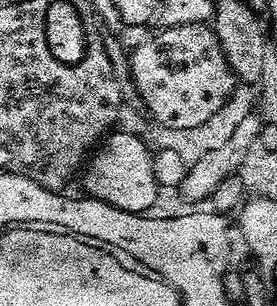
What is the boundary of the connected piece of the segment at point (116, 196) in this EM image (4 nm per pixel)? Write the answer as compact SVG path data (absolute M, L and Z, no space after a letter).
M109 133L105 137L102 145L91 155L87 163L87 193L99 202L110 204L122 212L143 214L146 208L153 207L161 189L160 182L156 178L154 154L153 151L148 151L142 139L135 138L132 134L116 133Z

